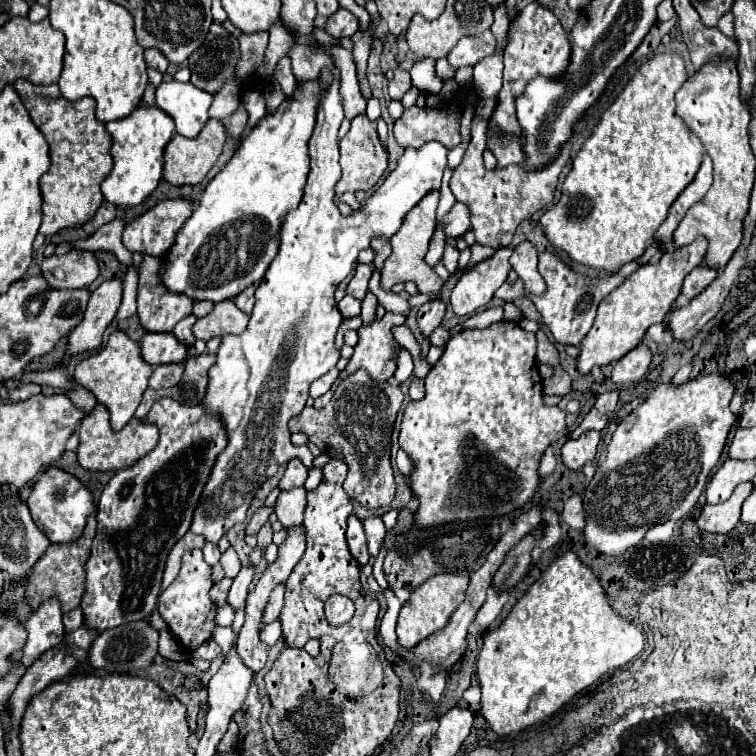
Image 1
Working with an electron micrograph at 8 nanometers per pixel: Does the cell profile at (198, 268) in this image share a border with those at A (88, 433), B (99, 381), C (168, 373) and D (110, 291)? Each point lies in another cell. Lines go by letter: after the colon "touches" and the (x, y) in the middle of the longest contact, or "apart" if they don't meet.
A: apart
B: apart
C: apart
D: apart

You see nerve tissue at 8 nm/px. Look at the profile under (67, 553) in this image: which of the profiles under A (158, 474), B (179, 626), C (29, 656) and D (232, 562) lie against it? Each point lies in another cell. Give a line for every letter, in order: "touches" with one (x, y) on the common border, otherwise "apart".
A: touches (87, 559)
B: apart
C: touches (50, 599)
D: apart

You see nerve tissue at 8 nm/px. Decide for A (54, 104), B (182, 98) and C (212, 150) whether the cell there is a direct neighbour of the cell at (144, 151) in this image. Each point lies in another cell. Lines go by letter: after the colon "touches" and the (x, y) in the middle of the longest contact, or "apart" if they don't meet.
A: touches (111, 158)
B: touches (169, 116)
C: touches (163, 155)

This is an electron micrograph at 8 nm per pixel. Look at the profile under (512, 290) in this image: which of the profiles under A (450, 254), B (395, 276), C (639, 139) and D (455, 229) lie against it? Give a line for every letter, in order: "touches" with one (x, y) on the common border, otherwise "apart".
A: apart
B: apart
C: touches (606, 274)
D: apart

